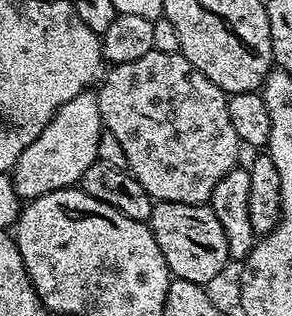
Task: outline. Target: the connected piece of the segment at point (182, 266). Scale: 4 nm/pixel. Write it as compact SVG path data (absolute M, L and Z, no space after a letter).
M155 202L151 208L149 225L151 234L157 240L157 248L161 248L161 256L165 256L165 264L174 277L208 284L229 263L225 232L221 228L221 220L217 220L210 205Z

